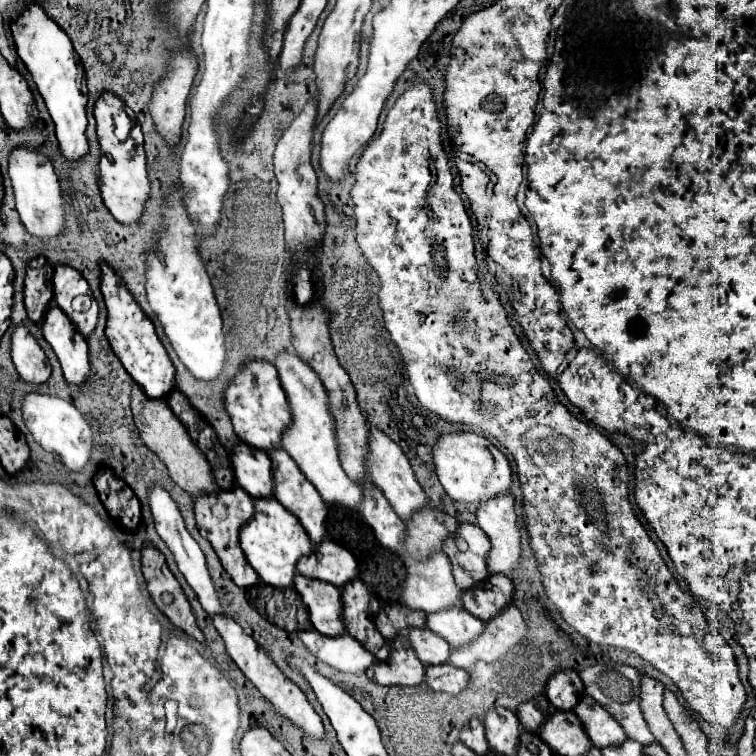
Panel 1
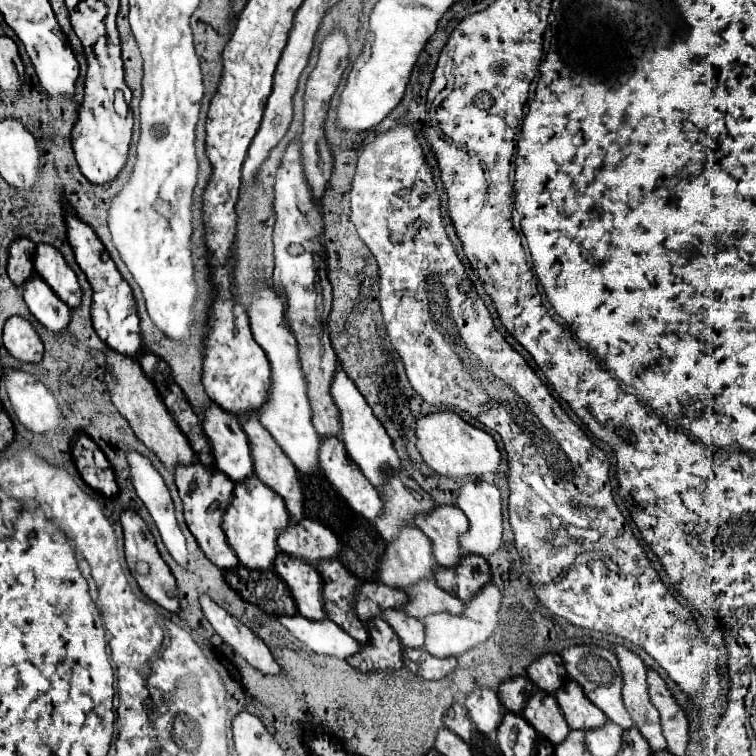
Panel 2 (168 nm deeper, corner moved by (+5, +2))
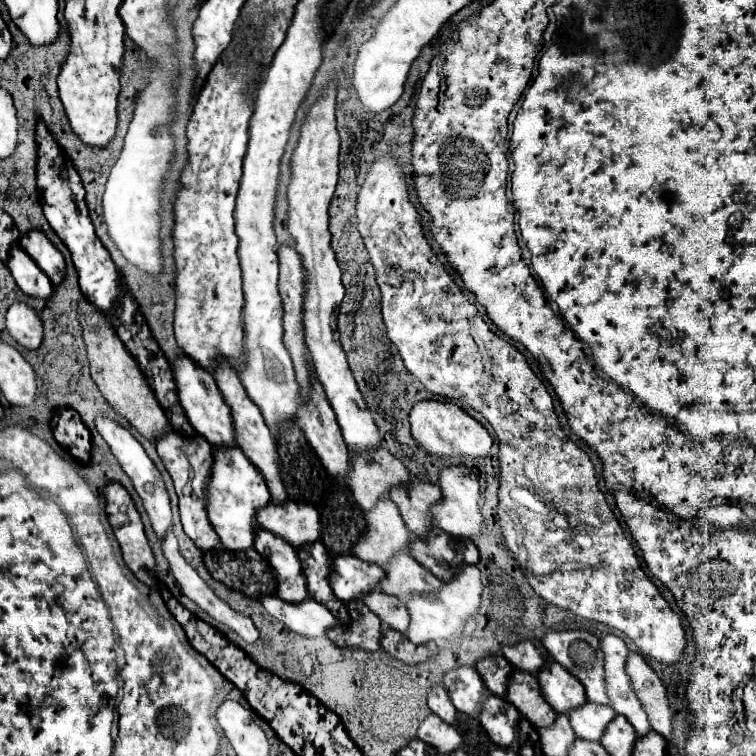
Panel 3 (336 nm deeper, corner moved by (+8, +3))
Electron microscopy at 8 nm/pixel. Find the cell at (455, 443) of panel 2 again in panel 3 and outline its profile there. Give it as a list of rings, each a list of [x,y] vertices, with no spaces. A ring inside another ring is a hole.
[[[420,401],[410,411],[410,425],[412,437],[420,443],[420,447],[426,453],[436,455],[440,459],[458,459],[458,457],[482,459],[492,449],[492,437],[488,435],[488,431],[454,403]]]

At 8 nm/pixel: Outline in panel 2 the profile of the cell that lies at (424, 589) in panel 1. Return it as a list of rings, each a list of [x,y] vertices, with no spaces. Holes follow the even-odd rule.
[[[405,524],[397,538],[385,548],[379,578],[387,586],[407,590],[415,580],[433,578],[435,566],[429,538],[417,526]]]

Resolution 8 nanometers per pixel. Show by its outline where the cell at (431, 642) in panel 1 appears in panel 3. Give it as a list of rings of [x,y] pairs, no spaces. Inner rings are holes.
[[[380,589],[368,593],[362,597],[362,601],[370,607],[370,611],[374,611],[384,625],[388,625],[394,631],[406,633],[408,631],[408,623],[410,623],[410,615],[404,607],[404,603],[392,595],[384,595],[380,593]]]

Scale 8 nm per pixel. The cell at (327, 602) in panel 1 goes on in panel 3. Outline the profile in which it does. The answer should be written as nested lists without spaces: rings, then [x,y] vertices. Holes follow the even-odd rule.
[[[256,529],[256,543],[254,549],[260,551],[260,555],[272,565],[276,571],[276,581],[278,581],[278,597],[288,601],[288,603],[300,603],[300,599],[308,599],[308,587],[306,587],[306,577],[302,573],[302,563],[298,559],[298,553],[294,547],[288,547],[284,539],[270,535],[264,529]]]

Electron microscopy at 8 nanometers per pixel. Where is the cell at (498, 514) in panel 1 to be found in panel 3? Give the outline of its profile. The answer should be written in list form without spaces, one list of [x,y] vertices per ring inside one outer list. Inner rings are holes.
[[[464,465],[448,467],[440,473],[440,489],[442,489],[444,499],[442,499],[442,503],[432,507],[432,515],[438,521],[438,527],[454,537],[462,537],[462,539],[478,537],[482,533],[482,525],[484,525],[484,517],[480,511],[482,495],[480,495],[478,477],[474,477]]]

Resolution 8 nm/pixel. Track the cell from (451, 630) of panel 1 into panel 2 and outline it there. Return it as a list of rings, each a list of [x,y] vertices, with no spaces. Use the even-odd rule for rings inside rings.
[[[419,580],[413,584],[409,600],[407,604],[403,604],[403,610],[413,618],[423,620],[423,616],[429,616],[431,612],[459,614],[463,612],[463,602],[457,596],[441,590],[435,580]]]

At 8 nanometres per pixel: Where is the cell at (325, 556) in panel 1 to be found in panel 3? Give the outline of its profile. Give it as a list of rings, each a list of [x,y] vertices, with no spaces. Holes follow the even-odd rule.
[[[286,501],[284,505],[270,505],[260,509],[256,519],[262,529],[282,537],[296,549],[316,543],[322,537],[320,513],[306,503]]]

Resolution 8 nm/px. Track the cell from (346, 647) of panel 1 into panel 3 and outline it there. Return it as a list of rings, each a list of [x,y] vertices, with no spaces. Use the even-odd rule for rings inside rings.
[[[266,597],[260,601],[272,617],[282,621],[290,631],[304,637],[326,637],[328,629],[338,625],[338,619],[314,599],[304,599],[296,605],[284,603],[278,597]]]

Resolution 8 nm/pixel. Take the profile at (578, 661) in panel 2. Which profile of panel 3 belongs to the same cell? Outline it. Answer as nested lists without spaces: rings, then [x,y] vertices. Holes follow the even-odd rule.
[[[556,631],[546,633],[542,637],[542,645],[548,649],[552,659],[560,663],[566,671],[570,671],[586,689],[586,695],[592,703],[610,705],[606,695],[606,679],[604,679],[604,653],[600,649],[600,641],[588,631]]]

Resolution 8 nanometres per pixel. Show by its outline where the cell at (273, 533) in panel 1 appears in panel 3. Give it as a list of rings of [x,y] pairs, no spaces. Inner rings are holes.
[[[232,447],[230,451],[214,449],[212,477],[208,481],[208,519],[218,533],[224,549],[228,551],[248,551],[254,547],[256,537],[256,513],[270,503],[270,491],[264,477],[246,459],[246,455]]]

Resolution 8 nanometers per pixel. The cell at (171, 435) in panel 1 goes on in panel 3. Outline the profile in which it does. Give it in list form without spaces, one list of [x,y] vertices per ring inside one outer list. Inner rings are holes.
[[[82,299],[78,305],[78,317],[80,317],[82,329],[84,329],[90,373],[92,373],[92,379],[96,381],[100,393],[104,395],[104,399],[112,405],[112,409],[116,413],[126,417],[130,421],[130,425],[136,427],[136,431],[140,435],[144,435],[148,441],[154,443],[156,439],[166,435],[170,431],[168,417],[166,417],[164,409],[160,407],[154,391],[150,389],[144,373],[140,371],[136,359],[128,353],[124,343],[118,339],[110,321],[102,313],[98,313],[96,307],[86,303],[86,299]]]

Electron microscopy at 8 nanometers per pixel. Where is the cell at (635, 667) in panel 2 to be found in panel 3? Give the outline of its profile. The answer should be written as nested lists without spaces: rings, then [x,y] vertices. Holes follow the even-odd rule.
[[[604,635],[602,651],[606,655],[604,671],[606,671],[606,687],[612,709],[618,715],[624,715],[638,735],[648,735],[652,731],[652,725],[648,723],[648,715],[646,711],[642,711],[644,707],[640,699],[634,695],[630,677],[626,673],[626,657],[630,653],[626,643],[616,635]]]

